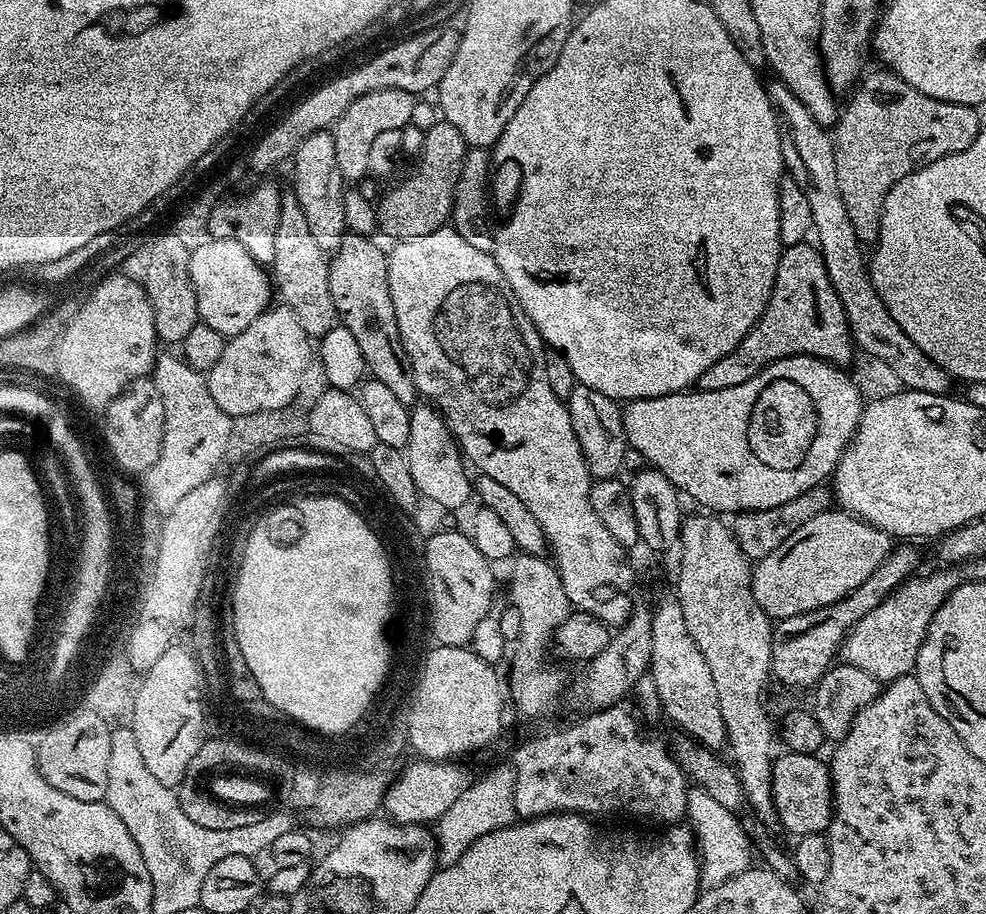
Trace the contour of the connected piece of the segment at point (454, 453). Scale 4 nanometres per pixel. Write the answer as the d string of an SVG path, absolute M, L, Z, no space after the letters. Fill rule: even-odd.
M420 402L411 409L410 442L406 449L410 475L421 497L424 496L441 509L460 510L460 507L474 496L474 484L468 481L469 469L460 451L460 445L446 426L443 416L427 402Z

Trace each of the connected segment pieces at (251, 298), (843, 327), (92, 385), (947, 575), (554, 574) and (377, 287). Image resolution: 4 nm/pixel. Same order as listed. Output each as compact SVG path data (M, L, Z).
M230 238L205 239L205 244L190 251L190 282L198 298L198 314L210 330L218 330L226 338L237 336L258 314L273 303L274 284L265 265L250 258L250 250Z
M808 242L790 244L780 253L772 297L768 299L766 310L748 331L746 338L742 338L740 345L726 358L714 362L706 374L702 374L698 388L705 392L738 386L738 382L754 378L754 374L767 364L787 356L817 356L832 364L848 366L852 352L854 345L848 332L846 314L830 282L830 274L826 274L819 247Z
M109 274L97 286L96 297L92 304L84 308L79 319L68 329L64 338L63 347L60 347L60 372L64 378L60 381L69 393L72 393L88 404L89 409L96 410L99 404L104 404L109 397L115 396L121 384L125 381L133 384L136 380L145 379L151 373L153 364L158 355L158 341L154 330L154 314L144 292L144 285L139 279L131 280L128 276Z
M940 566L937 569L937 572L932 572L929 576L917 575L905 580L881 604L874 606L874 610L870 610L866 618L859 620L843 642L843 663L858 666L858 670L866 670L870 678L881 682L909 675L916 667L918 650L934 614L962 582L962 576L956 573L959 571L955 567Z
M520 554L511 564L512 573L508 576L508 592L512 595L510 604L518 610L522 626L520 636L514 641L513 648L516 649L510 652L512 669L508 672L508 680L506 676L506 692L522 715L536 720L539 716L548 715L559 702L560 695L566 692L563 670L551 664L544 651L553 643L558 626L562 626L569 614L570 605L566 590L562 590L562 578L551 559Z
M345 235L328 261L330 295L339 323L354 334L362 350L371 379L383 382L398 397L398 402L412 406L417 403L418 393L406 346L402 346L398 334L398 318L394 318L394 302L388 285L388 257L385 249L380 249L374 241L366 236Z

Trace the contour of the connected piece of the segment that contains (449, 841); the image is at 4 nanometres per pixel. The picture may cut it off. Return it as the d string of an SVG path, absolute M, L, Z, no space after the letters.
M504 762L497 768L492 768L484 777L473 779L472 785L462 790L462 795L457 798L434 824L434 847L436 859L441 865L453 864L466 854L466 850L482 834L490 834L499 828L510 826L516 819L516 807L514 806L514 778L516 772L511 763Z

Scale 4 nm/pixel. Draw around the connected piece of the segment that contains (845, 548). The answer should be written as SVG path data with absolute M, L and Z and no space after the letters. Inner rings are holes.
M829 510L814 514L778 550L770 550L766 558L755 561L751 569L754 599L773 621L830 606L838 598L846 598L850 590L858 590L892 553L893 547L893 537L888 533L848 512Z

